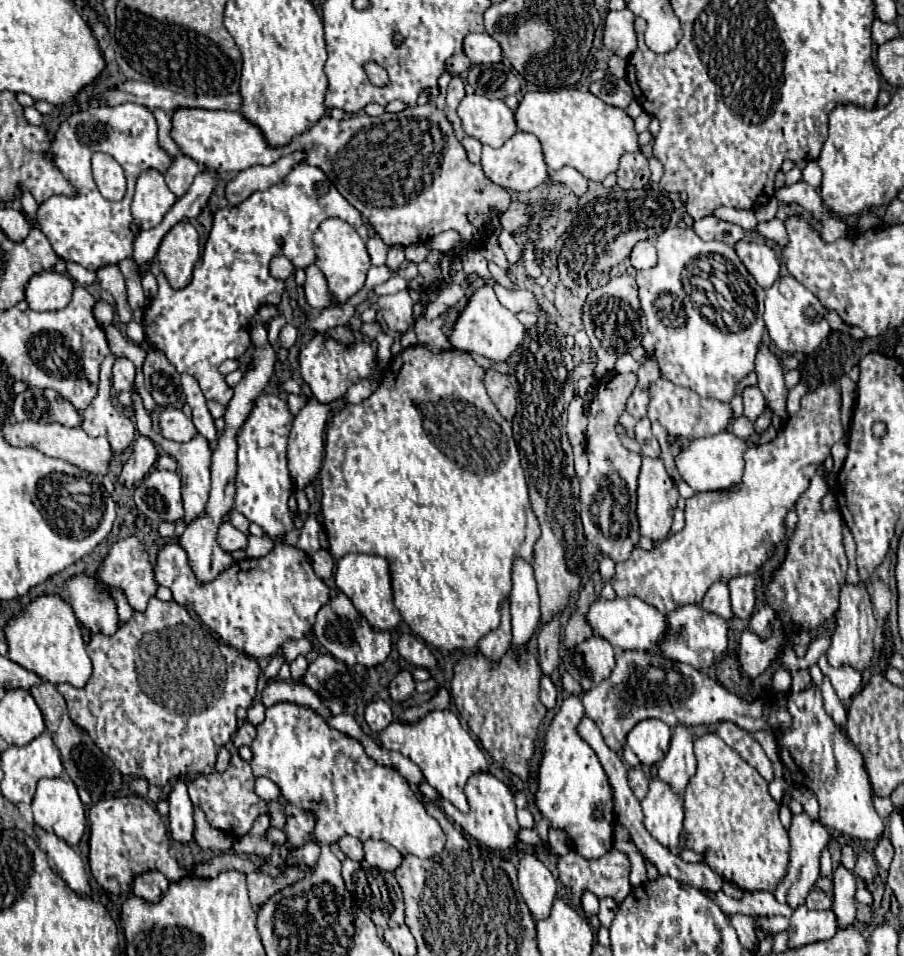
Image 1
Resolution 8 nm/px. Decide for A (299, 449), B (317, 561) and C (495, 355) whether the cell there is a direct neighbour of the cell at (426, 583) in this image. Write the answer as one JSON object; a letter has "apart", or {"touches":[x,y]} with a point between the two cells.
{"A":{"touches":[324,442]},"B":{"touches":[331,555]},"C":{"touches":[461,350]}}

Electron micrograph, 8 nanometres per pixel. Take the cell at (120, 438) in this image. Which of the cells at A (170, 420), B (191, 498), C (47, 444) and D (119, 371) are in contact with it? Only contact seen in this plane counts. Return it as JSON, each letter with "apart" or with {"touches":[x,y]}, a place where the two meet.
{"A":"apart","B":{"touches":[134,423]},"C":{"touches":[98,436]},"D":{"touches":[111,373]}}

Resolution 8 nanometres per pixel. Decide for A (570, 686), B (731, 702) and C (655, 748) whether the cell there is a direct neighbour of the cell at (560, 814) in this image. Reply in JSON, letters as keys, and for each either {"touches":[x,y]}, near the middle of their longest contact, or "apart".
{"A":{"touches":[573,694]},"B":{"touches":[582,705]},"C":"apart"}

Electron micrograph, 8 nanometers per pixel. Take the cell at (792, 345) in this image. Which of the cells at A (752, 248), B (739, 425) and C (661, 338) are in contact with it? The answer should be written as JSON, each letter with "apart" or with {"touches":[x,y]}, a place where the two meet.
{"A":{"touches":[774,281]},"B":"apart","C":{"touches":[763,314]}}

